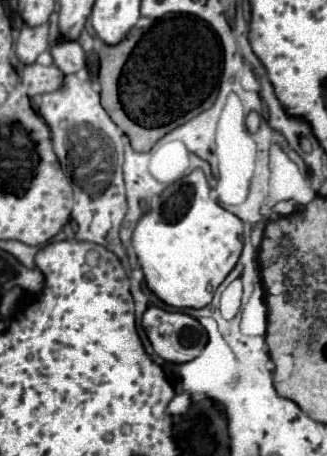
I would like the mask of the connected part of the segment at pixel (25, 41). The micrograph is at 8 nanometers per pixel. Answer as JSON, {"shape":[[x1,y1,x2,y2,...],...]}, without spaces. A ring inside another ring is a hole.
{"shape":[[27,23,21,25,19,39,17,39,17,59,23,65,33,63,39,53,47,51,47,47,49,47,47,25,41,25,41,27,31,27]]}

